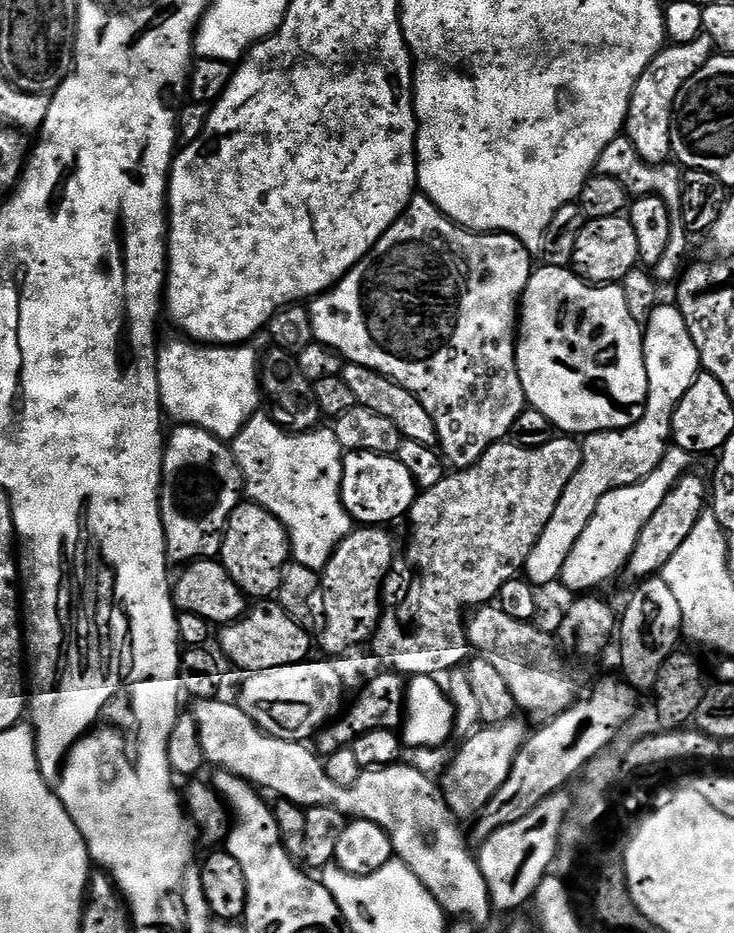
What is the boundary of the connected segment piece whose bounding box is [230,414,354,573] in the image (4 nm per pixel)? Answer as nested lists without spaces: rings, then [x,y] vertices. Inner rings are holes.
[[[257,414],[242,426],[230,447],[244,475],[247,499],[260,504],[288,532],[290,556],[295,563],[323,573],[336,548],[354,531],[352,516],[342,506],[344,448],[331,427],[310,432],[289,432],[272,421],[271,415]]]

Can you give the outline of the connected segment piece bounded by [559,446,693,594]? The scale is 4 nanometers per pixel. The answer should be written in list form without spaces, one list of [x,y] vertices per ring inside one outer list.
[[[675,446],[669,447],[665,456],[661,460],[653,472],[642,481],[638,481],[634,485],[626,486],[625,488],[614,489],[612,492],[606,494],[600,502],[598,508],[594,512],[594,518],[588,520],[586,530],[580,532],[578,542],[574,542],[574,550],[570,550],[570,558],[566,558],[566,566],[562,566],[562,574],[559,578],[561,585],[565,584],[570,591],[576,592],[572,594],[588,594],[599,584],[604,584],[607,580],[615,578],[619,572],[623,573],[628,566],[628,559],[632,556],[633,550],[636,549],[638,538],[642,534],[642,526],[646,526],[646,522],[650,522],[654,512],[662,506],[662,502],[680,477],[689,471],[688,468],[692,464],[693,457],[687,452],[683,452],[681,448]]]

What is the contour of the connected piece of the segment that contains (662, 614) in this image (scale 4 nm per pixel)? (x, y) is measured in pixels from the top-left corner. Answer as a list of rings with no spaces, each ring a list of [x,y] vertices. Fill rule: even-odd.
[[[657,574],[637,583],[636,596],[628,600],[624,616],[618,620],[618,644],[620,640],[620,668],[623,679],[636,689],[637,693],[651,693],[658,682],[658,670],[681,647],[684,619],[678,601],[666,586],[663,575]]]

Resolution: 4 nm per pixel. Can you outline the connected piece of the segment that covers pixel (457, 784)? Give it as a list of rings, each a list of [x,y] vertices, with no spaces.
[[[513,718],[502,724],[484,726],[465,739],[468,741],[461,746],[444,780],[442,779],[444,801],[448,803],[449,810],[461,821],[471,821],[479,817],[490,798],[494,798],[494,794],[502,790],[502,782],[506,782],[510,774],[514,758],[520,753],[520,747],[530,735],[529,729],[524,729],[523,723],[525,724],[523,719]]]

